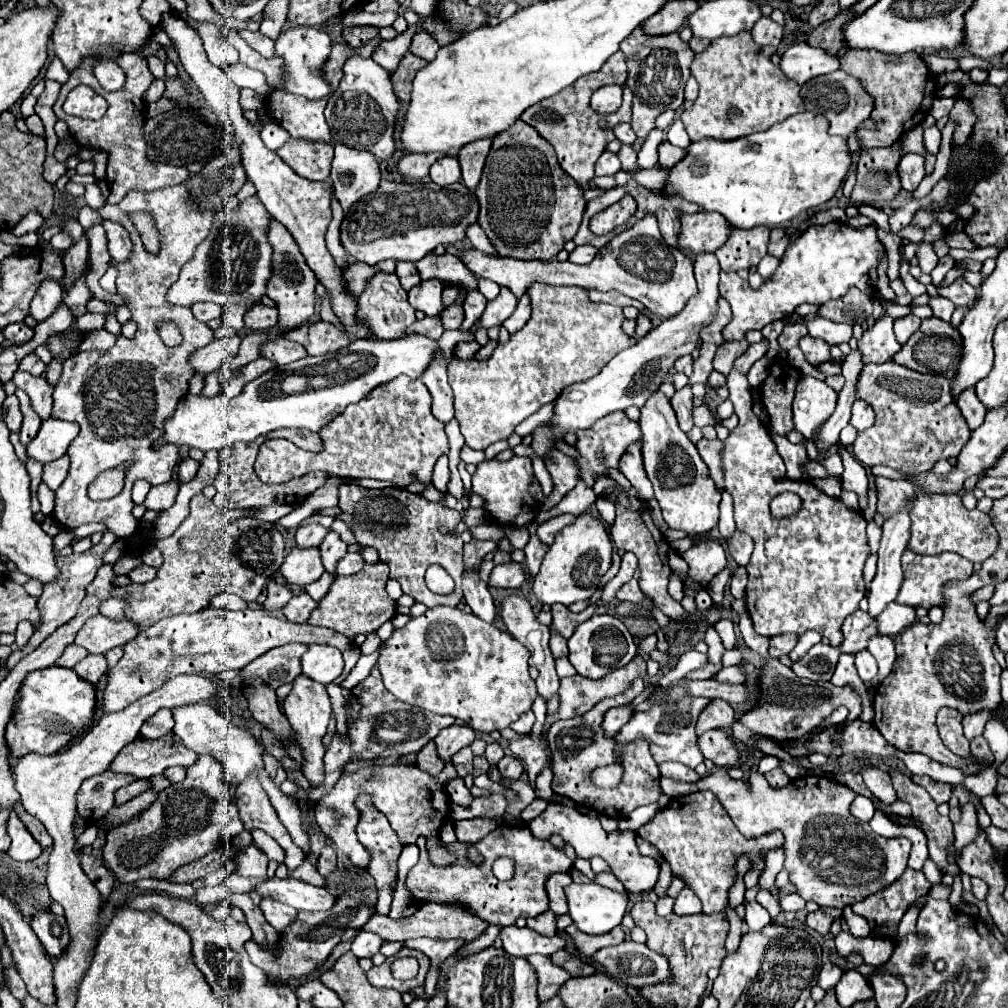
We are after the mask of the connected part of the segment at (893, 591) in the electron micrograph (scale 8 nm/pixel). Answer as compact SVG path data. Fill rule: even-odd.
M907 500L907 508L895 512L891 520L885 520L883 524L883 538L879 546L879 560L877 560L877 574L869 584L871 596L868 597L868 613L875 618L879 616L889 602L893 602L899 594L901 582L903 582L903 570L901 570L901 554L907 548L909 536L909 512L911 512L911 500Z

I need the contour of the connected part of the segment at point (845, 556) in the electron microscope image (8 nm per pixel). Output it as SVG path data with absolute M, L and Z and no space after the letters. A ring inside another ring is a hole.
M757 342L751 344L749 350L735 360L726 385L729 386L729 400L733 404L734 413L739 418L737 428L731 432L731 436L725 440L723 450L723 470L725 470L725 490L733 496L735 506L735 522L737 530L749 534L755 542L755 552L751 556L751 562L745 566L749 572L749 584L747 584L747 612L753 620L753 628L757 634L773 638L781 634L797 634L801 636L807 630L819 632L823 638L829 640L831 646L839 646L843 642L841 624L843 620L853 614L859 608L859 602L865 592L865 580L863 580L863 566L867 556L871 554L865 534L865 518L857 510L847 508L839 498L831 498L817 490L807 480L789 480L785 462L779 456L767 428L761 424L761 420L753 414L753 401L749 392L747 372L749 368L767 354L769 342ZM781 492L793 492L803 500L803 508L795 512L791 518L775 518L769 510L769 500L779 496Z

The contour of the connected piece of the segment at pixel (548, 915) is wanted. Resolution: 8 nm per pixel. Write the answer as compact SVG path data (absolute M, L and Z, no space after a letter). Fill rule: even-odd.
M547 910L547 912L545 912L545 914L541 914L541 916L529 918L529 920L527 920L527 926L529 926L529 928L533 928L535 932L543 934L543 936L553 936L553 934L557 932L555 918L557 918L557 914L555 914L555 912L551 912L551 910Z

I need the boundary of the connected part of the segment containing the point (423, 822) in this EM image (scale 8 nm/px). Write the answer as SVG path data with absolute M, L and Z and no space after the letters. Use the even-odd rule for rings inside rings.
M445 762L443 774L439 776L431 776L429 772L423 772L417 764L393 764L393 766L367 766L367 768L359 768L355 772L345 772L332 790L315 806L315 818L319 828L331 838L333 846L337 850L341 850L343 854L349 856L353 866L359 868L367 868L369 864L369 856L367 850L363 848L363 844L357 842L355 836L355 828L357 822L361 818L359 808L353 806L359 794L369 794L373 798L373 806L387 816L391 828L397 832L399 840L403 847L409 844L415 844L419 836L423 835L427 842L427 850L429 850L429 860L435 866L447 866L455 862L455 856L449 852L447 846L441 844L441 828L445 824L445 820L449 818L449 800L445 800L445 806L437 806L433 800L433 792L443 792L447 798L447 782L457 778L455 766L451 762Z

